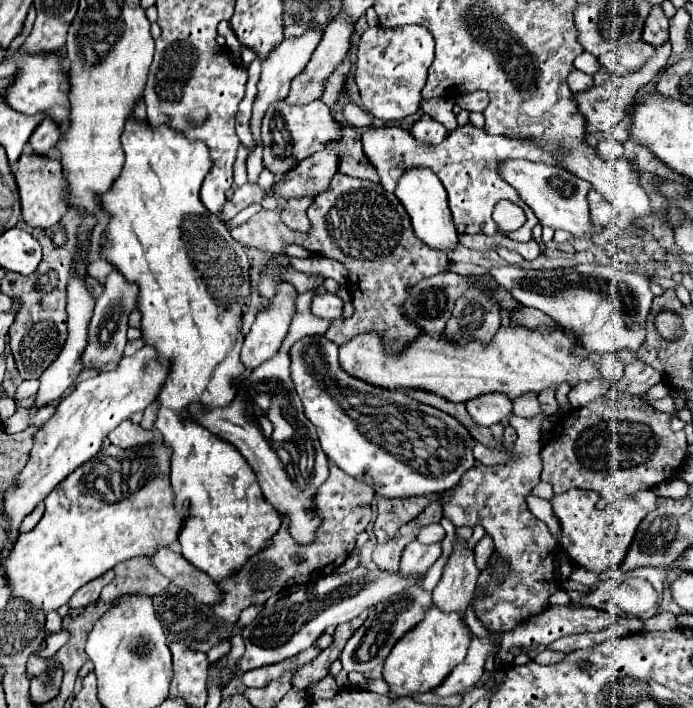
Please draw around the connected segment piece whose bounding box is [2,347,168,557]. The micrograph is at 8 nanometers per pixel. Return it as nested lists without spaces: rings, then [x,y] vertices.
[[[142,347],[130,357],[124,357],[118,369],[108,373],[82,373],[74,389],[56,405],[56,413],[34,433],[34,447],[30,451],[30,461],[18,475],[18,481],[4,495],[4,509],[10,515],[10,545],[2,553],[8,555],[10,547],[18,537],[18,525],[64,477],[78,469],[84,461],[90,461],[102,447],[108,433],[120,425],[120,421],[130,419],[134,413],[142,413],[154,399],[160,385],[166,379],[166,367],[156,363],[156,353],[152,347]]]

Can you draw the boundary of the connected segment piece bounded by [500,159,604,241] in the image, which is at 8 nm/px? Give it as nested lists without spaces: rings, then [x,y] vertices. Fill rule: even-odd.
[[[527,159],[504,161],[500,173],[504,181],[508,181],[520,193],[520,197],[534,209],[542,225],[548,225],[552,229],[564,229],[572,233],[574,239],[586,239],[586,241],[594,241],[594,237],[598,237],[604,231],[604,227],[594,225],[590,219],[588,201],[586,201],[590,185],[580,177],[574,177],[574,173]]]

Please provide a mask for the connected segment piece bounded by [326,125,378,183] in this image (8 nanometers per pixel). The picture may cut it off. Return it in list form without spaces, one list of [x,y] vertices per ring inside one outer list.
[[[342,125],[340,127],[340,141],[332,141],[326,147],[340,149],[338,173],[358,177],[358,179],[368,179],[368,181],[374,181],[374,183],[378,181],[376,169],[370,165],[370,161],[366,159],[364,151],[362,151],[360,133],[356,131],[356,127]]]

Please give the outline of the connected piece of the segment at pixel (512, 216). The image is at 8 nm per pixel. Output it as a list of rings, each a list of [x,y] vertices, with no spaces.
[[[498,201],[496,203],[496,209],[492,213],[498,229],[502,233],[508,233],[508,231],[516,231],[524,225],[526,221],[526,215],[524,215],[524,209],[512,201]]]

